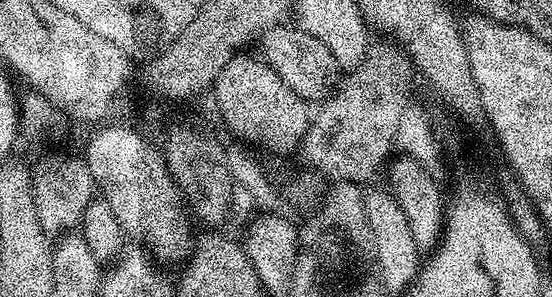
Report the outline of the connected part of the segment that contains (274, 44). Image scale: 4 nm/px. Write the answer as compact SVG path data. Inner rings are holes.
M274 27L261 34L259 38L261 60L268 63L275 71L275 75L279 75L279 79L283 79L283 83L287 83L287 87L291 87L291 91L295 91L295 95L302 97L305 102L324 102L334 92L339 81L339 76L337 77L339 66L335 55L327 46L319 43L319 39L307 35L302 29L285 28Z

